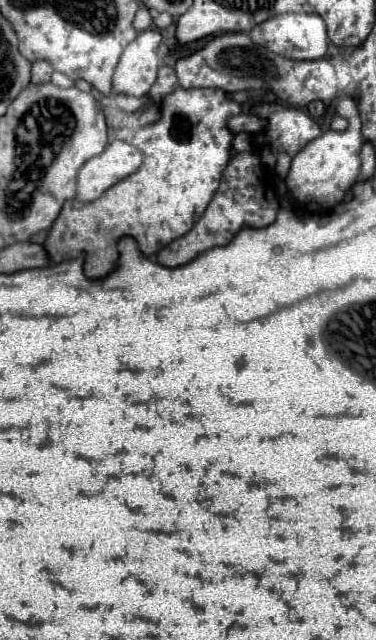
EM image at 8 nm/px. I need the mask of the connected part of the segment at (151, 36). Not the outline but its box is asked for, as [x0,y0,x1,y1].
[113,29,161,97]

